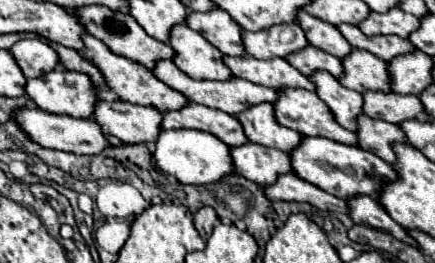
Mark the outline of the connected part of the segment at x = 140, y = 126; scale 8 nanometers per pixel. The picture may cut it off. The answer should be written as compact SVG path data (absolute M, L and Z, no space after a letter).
M97 101L91 119L99 123L103 135L117 137L123 143L155 143L161 131L161 111L153 111L153 107L141 107L127 101Z

